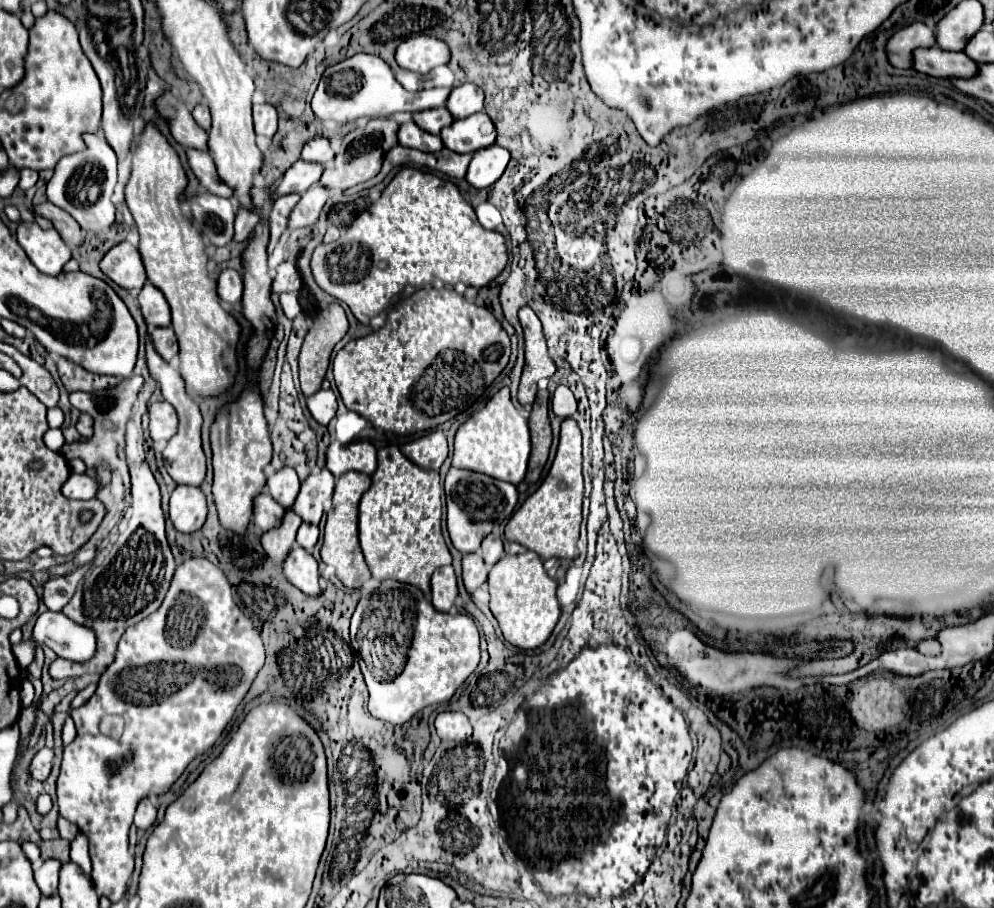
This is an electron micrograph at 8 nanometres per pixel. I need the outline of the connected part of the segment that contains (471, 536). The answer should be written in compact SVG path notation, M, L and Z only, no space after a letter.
M450 468L450 472L446 474L446 504L448 504L448 534L454 548L460 550L462 554L478 552L482 538L490 534L502 520L508 520L512 516L516 502L518 502L516 486L472 470Z

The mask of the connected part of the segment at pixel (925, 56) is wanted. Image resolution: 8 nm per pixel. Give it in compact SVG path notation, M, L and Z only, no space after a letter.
M938 46L934 48L918 48L912 52L912 68L916 72L936 76L936 78L952 78L952 76L974 76L978 64L970 60L964 52L946 52Z

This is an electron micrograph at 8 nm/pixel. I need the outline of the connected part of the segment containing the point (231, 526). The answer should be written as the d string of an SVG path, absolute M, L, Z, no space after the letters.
M256 388L240 394L240 398L220 410L210 430L212 440L212 466L214 484L212 494L218 508L220 526L230 534L244 536L254 514L254 498L262 494L266 486L264 466L272 460L272 444L268 438L268 426L264 418L264 402Z

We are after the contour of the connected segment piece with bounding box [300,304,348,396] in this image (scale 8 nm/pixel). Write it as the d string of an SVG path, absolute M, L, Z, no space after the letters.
M340 304L322 310L308 330L300 352L300 384L304 396L314 394L326 374L332 348L348 332L348 320Z

